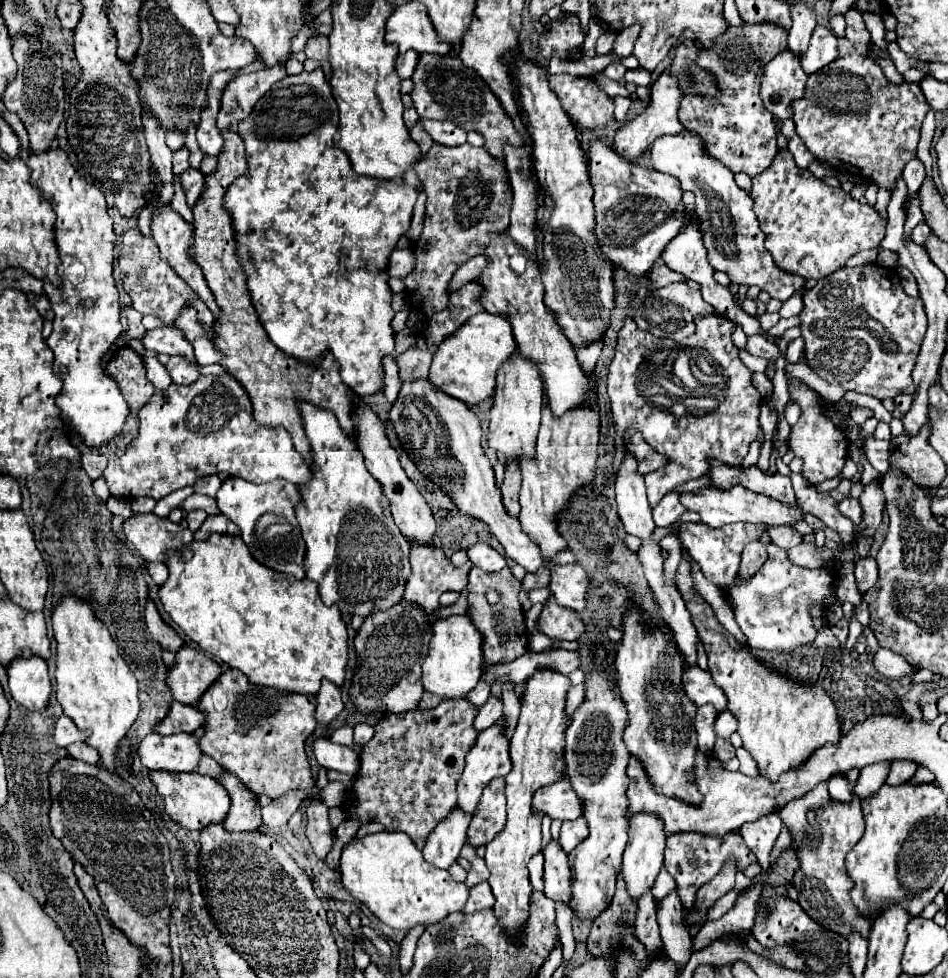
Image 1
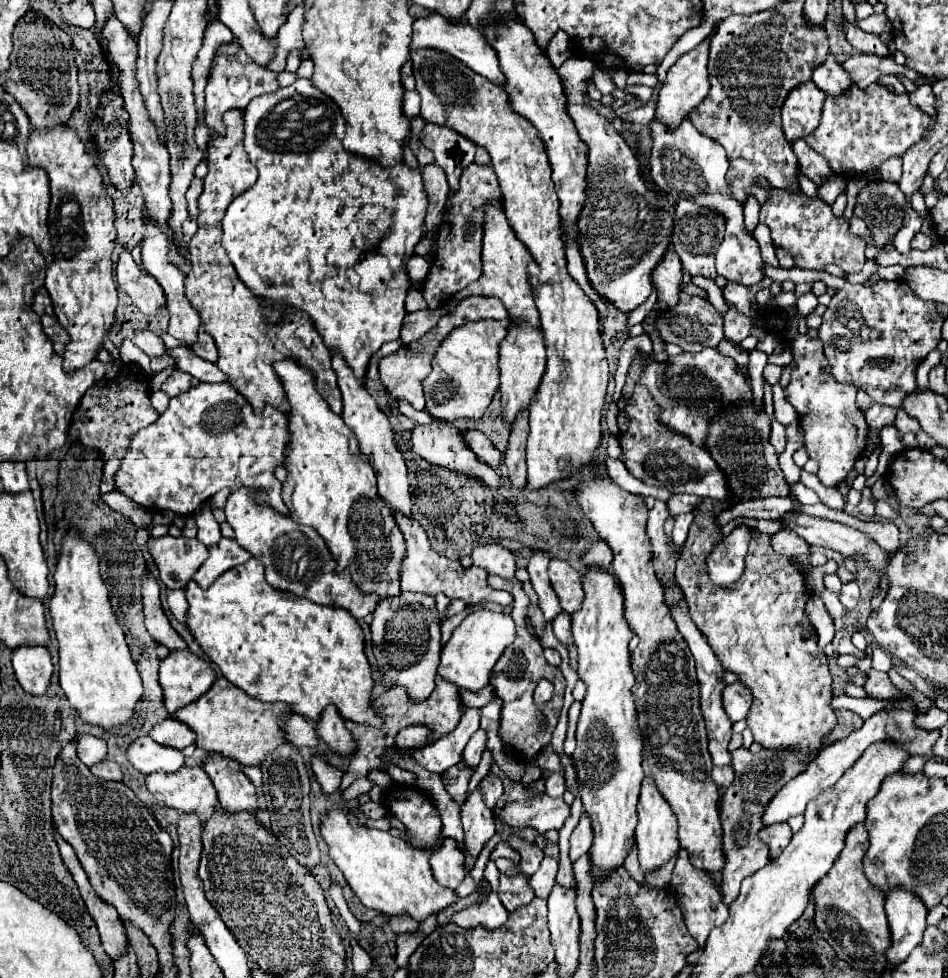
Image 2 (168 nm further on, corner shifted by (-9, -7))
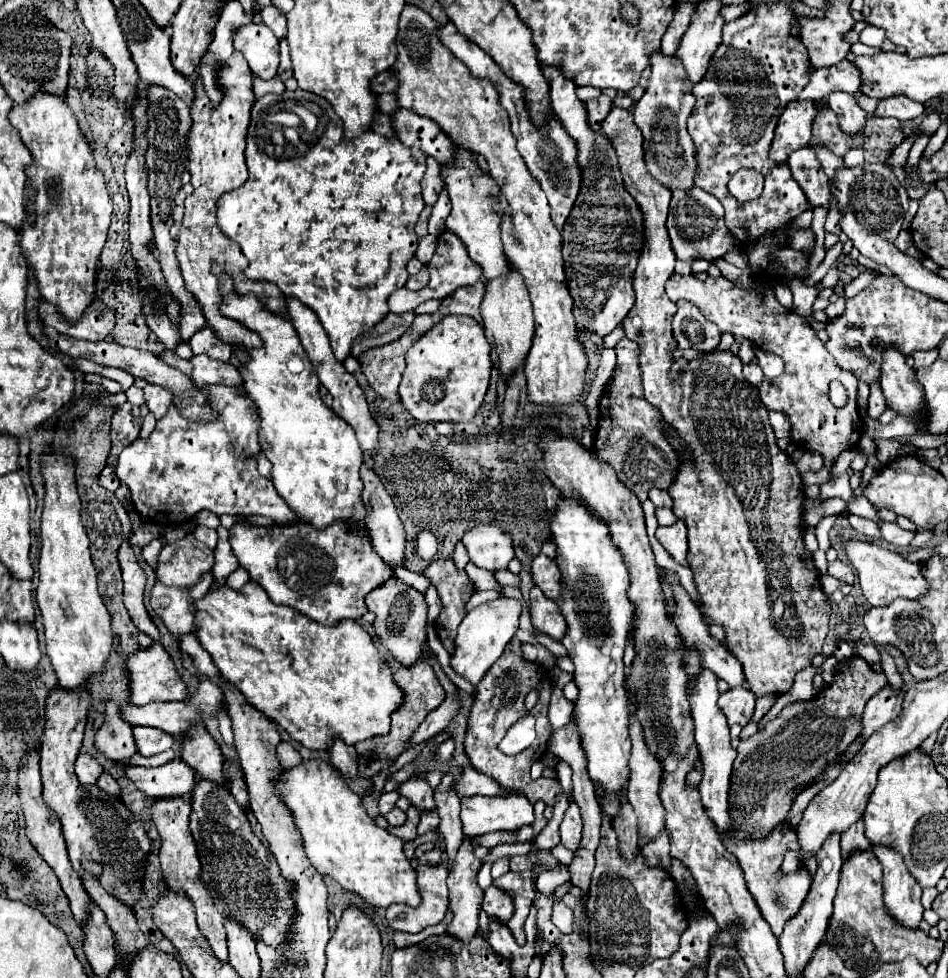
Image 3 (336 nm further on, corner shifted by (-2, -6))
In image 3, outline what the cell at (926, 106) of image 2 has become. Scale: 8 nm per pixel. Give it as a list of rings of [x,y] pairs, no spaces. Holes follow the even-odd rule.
[[[891,96],[889,100],[881,100],[875,114],[877,116],[893,116],[899,120],[913,120],[913,118],[925,114],[925,106],[917,104],[915,100],[909,100],[907,96]]]

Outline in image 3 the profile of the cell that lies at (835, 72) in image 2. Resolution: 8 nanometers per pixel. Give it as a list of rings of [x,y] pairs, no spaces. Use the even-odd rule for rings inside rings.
[[[835,90],[835,92],[827,94],[827,104],[837,114],[839,126],[843,128],[843,132],[855,134],[855,132],[859,132],[863,128],[867,112],[857,104],[855,96]]]

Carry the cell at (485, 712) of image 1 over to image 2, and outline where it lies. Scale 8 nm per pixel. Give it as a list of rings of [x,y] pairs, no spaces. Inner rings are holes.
[[[478,729],[472,739],[468,741],[466,749],[464,749],[464,765],[468,769],[476,769],[478,763],[480,763],[480,757],[482,757],[482,751],[486,749],[486,733],[482,729]]]

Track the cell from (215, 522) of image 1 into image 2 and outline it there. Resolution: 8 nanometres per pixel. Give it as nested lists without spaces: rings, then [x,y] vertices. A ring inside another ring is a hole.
[[[222,539],[218,545],[210,547],[210,557],[202,563],[202,567],[198,569],[198,573],[194,573],[192,579],[202,589],[208,589],[216,577],[240,563],[246,563],[250,557],[252,555],[240,549],[240,545],[236,545],[234,539]]]

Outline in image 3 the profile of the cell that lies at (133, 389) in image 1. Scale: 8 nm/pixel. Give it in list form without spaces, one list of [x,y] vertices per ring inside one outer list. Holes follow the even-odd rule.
[[[127,402],[119,408],[115,408],[113,420],[111,420],[111,438],[113,438],[113,452],[109,454],[109,466],[115,468],[117,462],[117,454],[123,448],[123,444],[127,446],[129,442],[133,442],[139,436],[141,430],[141,418],[133,414],[133,406]]]

